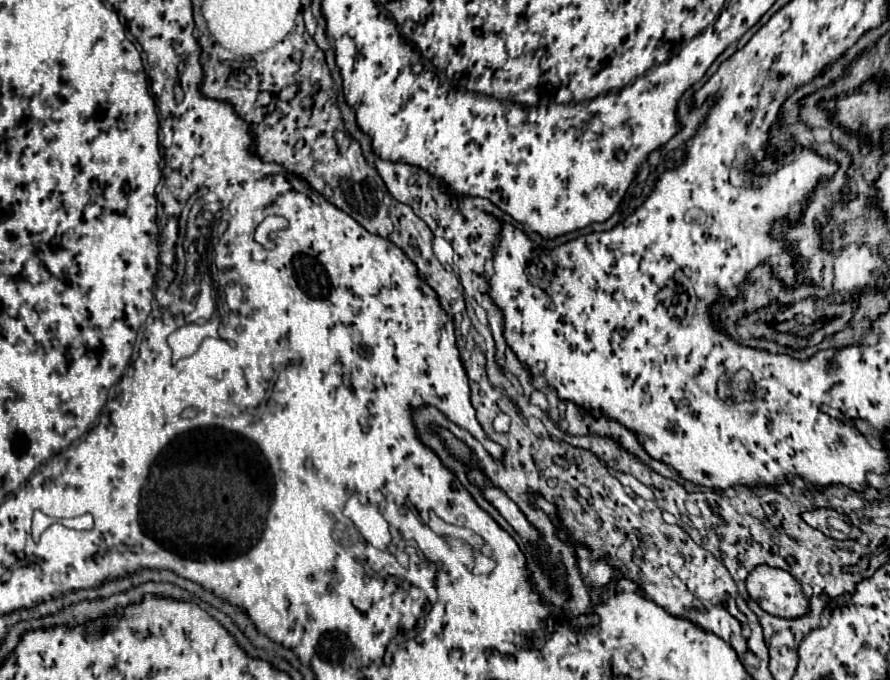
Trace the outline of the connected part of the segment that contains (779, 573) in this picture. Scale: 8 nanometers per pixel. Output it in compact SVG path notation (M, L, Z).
M759 564L747 576L747 592L759 606L775 616L795 618L807 612L807 600L795 578L779 568Z

